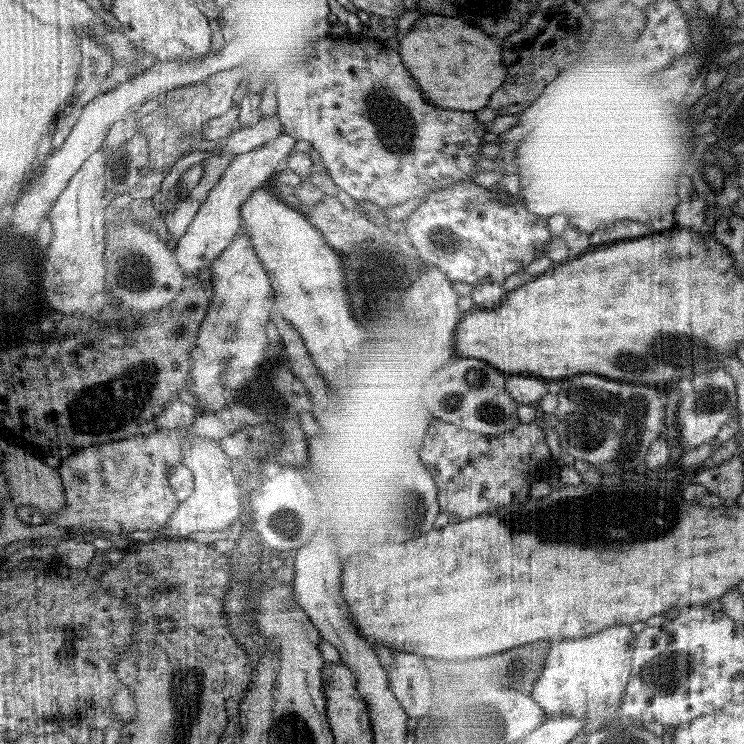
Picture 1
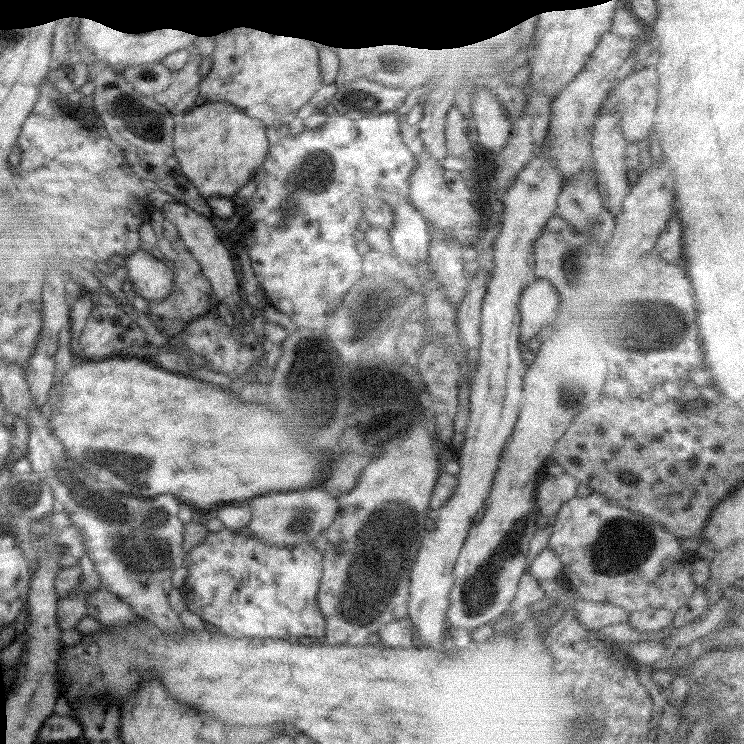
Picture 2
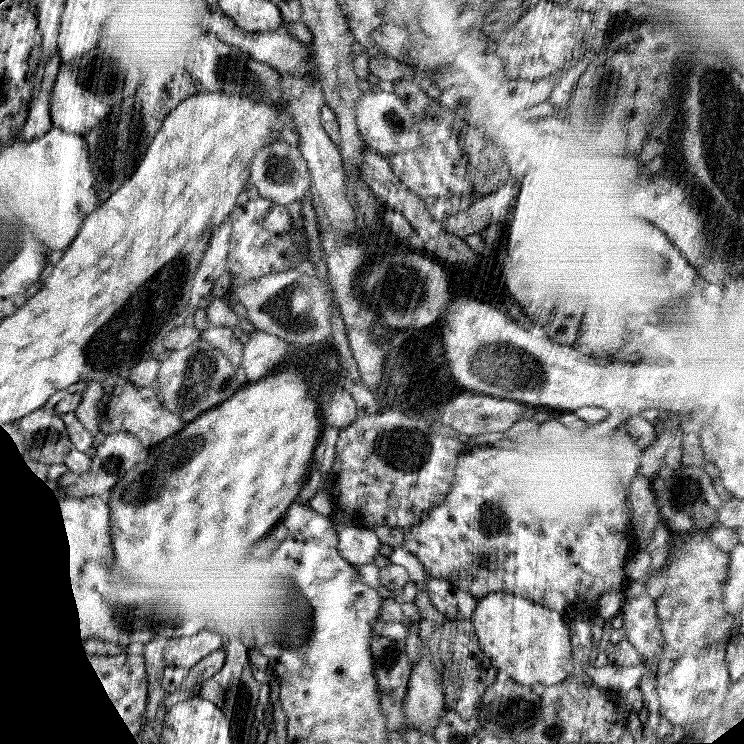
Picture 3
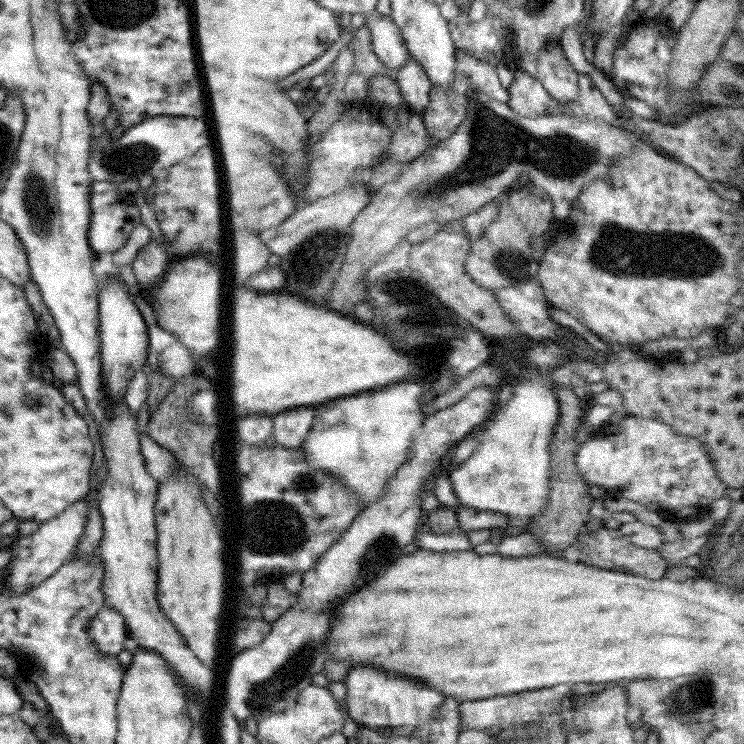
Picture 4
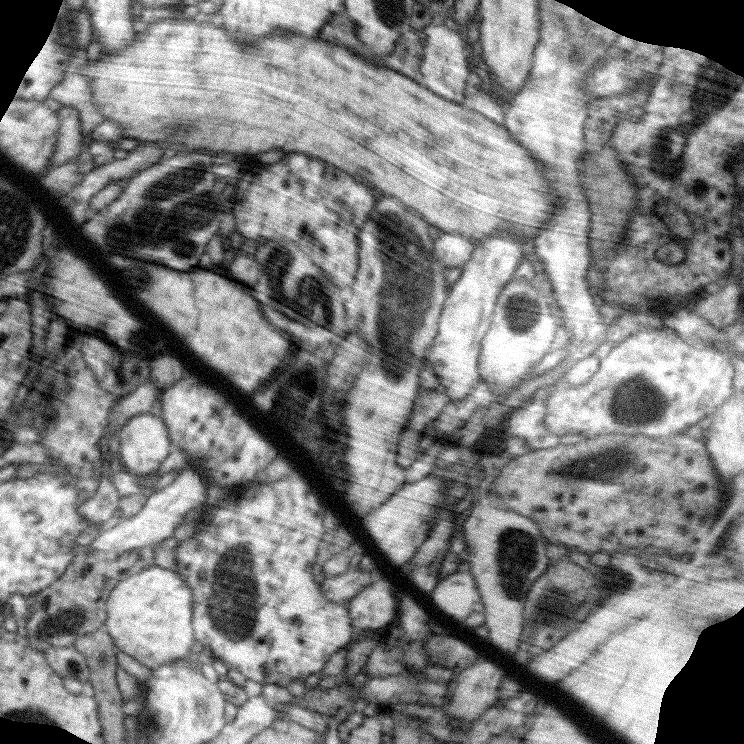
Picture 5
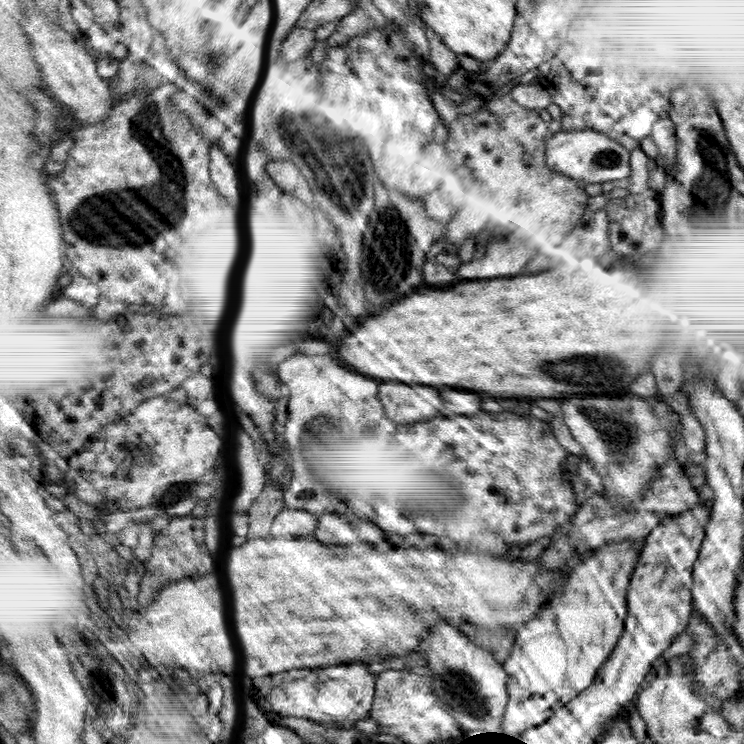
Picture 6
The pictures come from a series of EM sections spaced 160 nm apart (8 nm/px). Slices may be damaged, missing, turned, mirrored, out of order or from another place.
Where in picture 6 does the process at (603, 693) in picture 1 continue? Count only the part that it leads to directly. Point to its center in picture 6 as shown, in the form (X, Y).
(563, 653)

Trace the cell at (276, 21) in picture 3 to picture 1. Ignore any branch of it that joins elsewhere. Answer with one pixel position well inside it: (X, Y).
(349, 713)

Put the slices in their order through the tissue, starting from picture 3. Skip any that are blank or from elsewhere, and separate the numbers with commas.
3, 1, 5, 2, 6, 4

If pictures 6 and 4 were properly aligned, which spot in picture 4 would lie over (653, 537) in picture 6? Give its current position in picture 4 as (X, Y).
(156, 508)

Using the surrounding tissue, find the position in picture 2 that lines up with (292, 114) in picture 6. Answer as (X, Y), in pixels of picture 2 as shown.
(409, 272)

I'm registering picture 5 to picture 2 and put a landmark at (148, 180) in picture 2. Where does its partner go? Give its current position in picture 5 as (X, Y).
(90, 560)

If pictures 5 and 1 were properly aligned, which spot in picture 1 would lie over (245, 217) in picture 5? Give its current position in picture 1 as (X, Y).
(535, 434)

